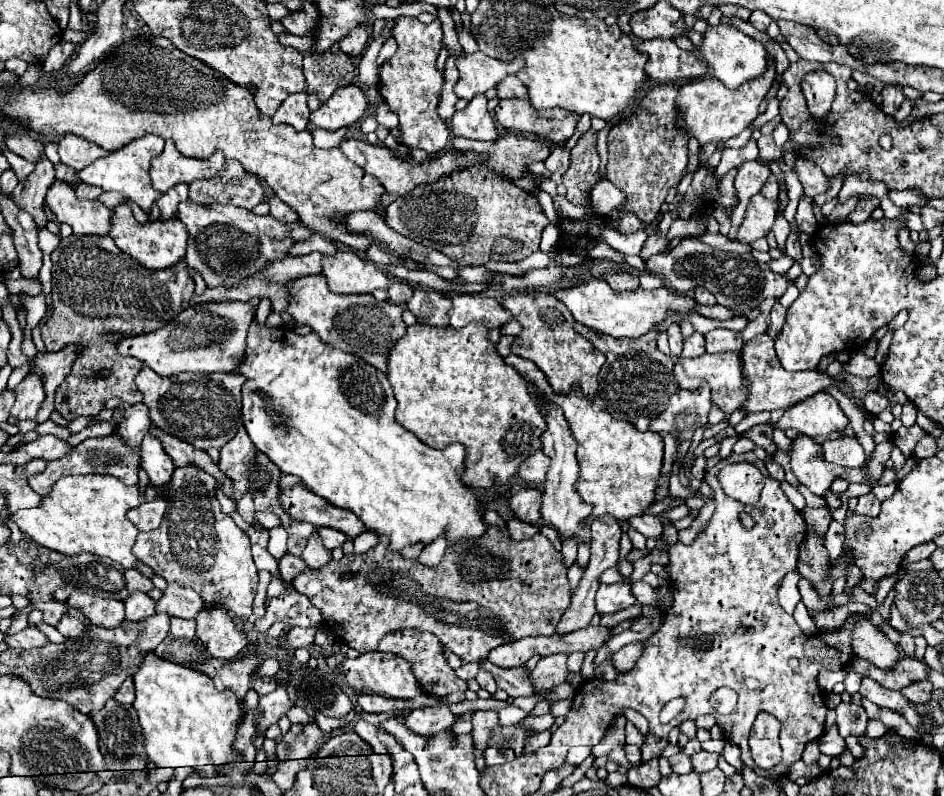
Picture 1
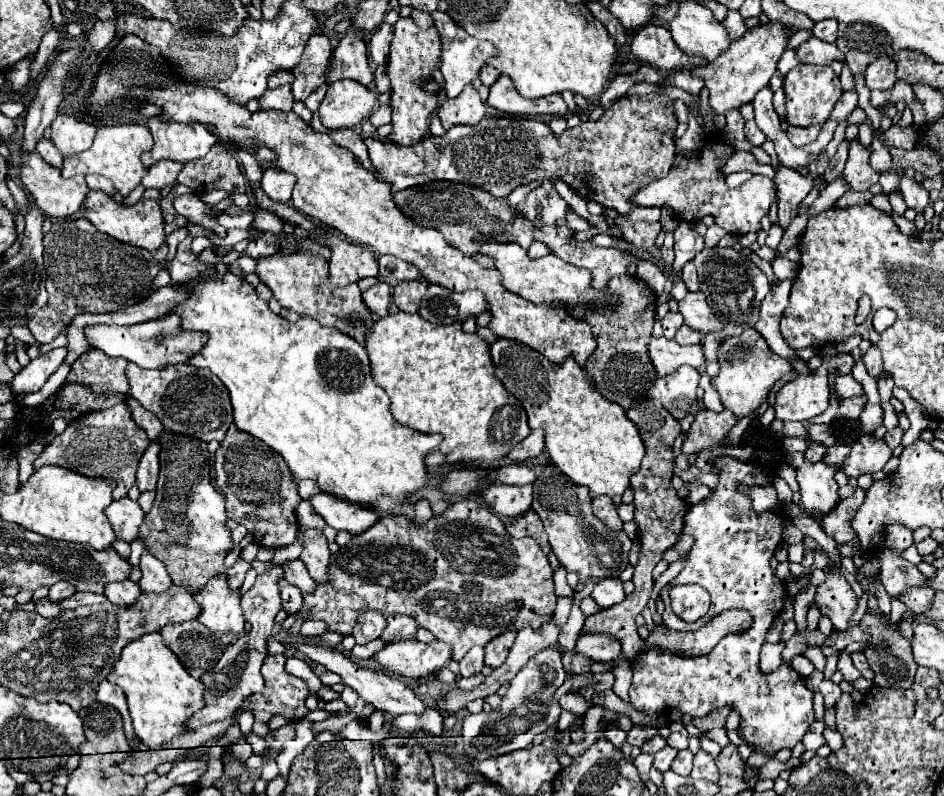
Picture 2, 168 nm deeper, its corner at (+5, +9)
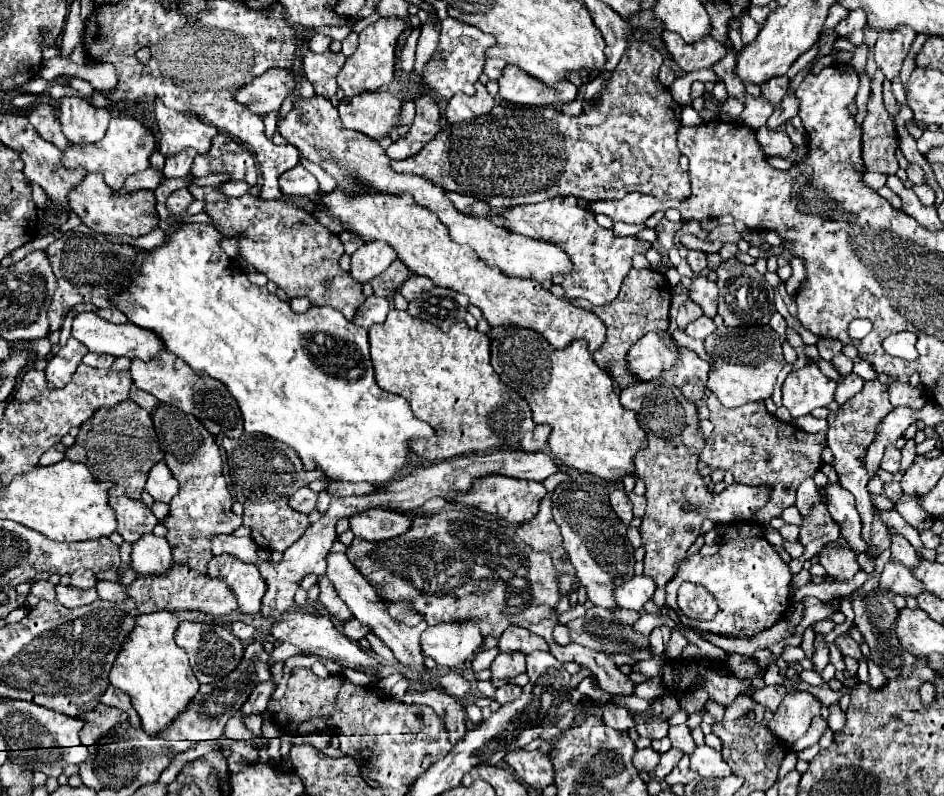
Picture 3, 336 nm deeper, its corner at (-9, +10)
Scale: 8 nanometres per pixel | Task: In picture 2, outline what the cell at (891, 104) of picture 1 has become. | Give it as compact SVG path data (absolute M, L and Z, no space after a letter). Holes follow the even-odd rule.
M880 55L866 67L866 85L888 89L896 83L896 63L892 55Z

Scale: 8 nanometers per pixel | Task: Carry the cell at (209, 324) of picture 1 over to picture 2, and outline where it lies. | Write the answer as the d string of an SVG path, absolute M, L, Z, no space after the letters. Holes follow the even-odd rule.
M168 315L138 325L86 325L84 335L92 349L104 351L108 357L124 357L144 369L160 369L170 363L186 363L200 347L204 347L204 335L180 331L180 317Z

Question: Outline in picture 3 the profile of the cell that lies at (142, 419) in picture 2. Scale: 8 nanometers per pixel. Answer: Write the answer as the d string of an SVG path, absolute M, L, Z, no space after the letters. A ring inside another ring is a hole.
M132 386L132 390L130 390L130 398L132 398L140 408L144 408L148 414L150 414L150 412L156 412L156 406L160 404L154 396L150 396L150 394L142 392L142 390L138 390L136 386Z

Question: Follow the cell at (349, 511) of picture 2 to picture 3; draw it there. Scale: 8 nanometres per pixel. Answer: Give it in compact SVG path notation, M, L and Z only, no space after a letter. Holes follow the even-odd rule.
M370 508L350 518L350 530L368 542L380 542L404 534L410 528L410 518L388 508Z

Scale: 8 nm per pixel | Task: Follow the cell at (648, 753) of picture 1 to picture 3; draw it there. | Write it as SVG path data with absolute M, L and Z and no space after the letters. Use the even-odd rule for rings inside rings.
M650 718L646 724L636 726L636 730L638 730L640 736L650 738L650 740L654 740L654 738L664 738L664 736L668 736L668 722L660 720L660 718Z

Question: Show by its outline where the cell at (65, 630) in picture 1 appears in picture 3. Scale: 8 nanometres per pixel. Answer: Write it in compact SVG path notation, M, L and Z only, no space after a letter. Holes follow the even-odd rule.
M40 580L40 582L34 582L32 584L32 594L34 596L38 596L38 598L42 598L42 600L48 600L48 602L58 602L58 598L56 598L56 594L54 594L54 584L52 582L48 582L48 580Z

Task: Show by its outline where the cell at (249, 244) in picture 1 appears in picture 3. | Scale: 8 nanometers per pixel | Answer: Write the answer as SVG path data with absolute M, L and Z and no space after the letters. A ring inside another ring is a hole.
M182 188L182 190L176 190L170 194L166 206L168 206L170 214L184 214L192 202L194 202L194 196L188 192L188 188Z

